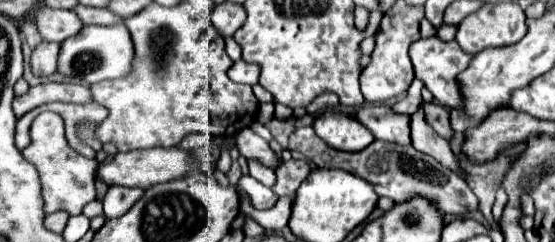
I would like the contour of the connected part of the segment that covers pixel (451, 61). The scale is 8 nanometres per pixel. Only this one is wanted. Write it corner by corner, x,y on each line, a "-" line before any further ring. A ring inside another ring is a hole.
428,37
428,39
418,39
410,45
410,59
414,65
416,77
434,95
438,105
446,105
450,109
464,111
464,97
460,91
458,73
462,73
468,67
468,63
472,61
472,55
464,53
456,41
442,41
438,37

